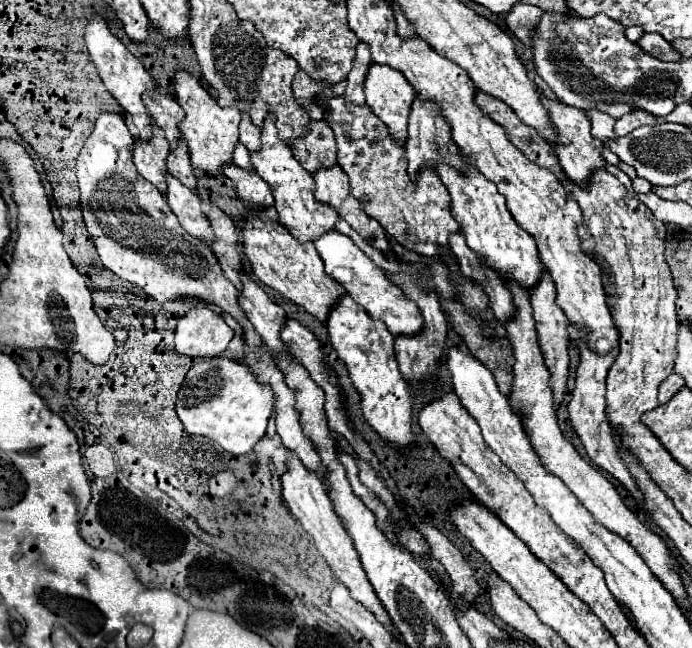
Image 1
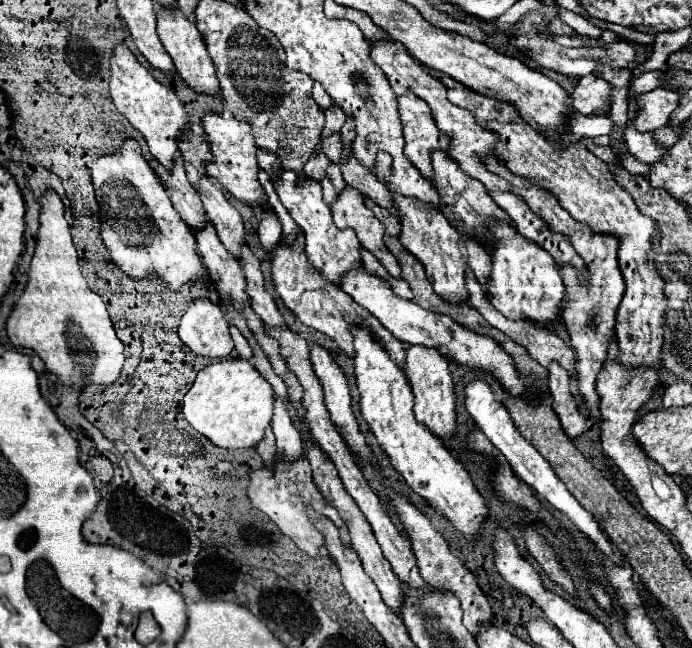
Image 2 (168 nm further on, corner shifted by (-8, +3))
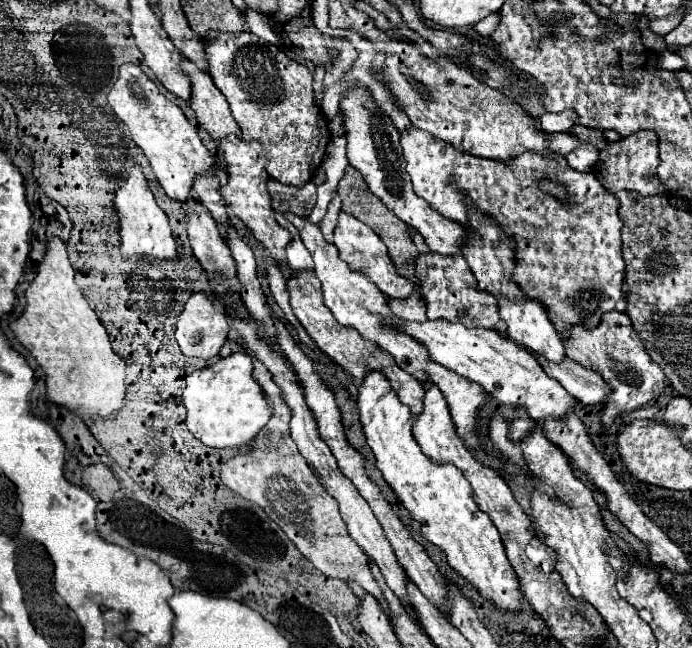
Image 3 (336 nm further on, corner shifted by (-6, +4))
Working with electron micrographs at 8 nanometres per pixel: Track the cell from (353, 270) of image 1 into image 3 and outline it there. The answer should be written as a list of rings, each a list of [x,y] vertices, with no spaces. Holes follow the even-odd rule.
[[[397,320],[409,336],[413,336],[417,342],[421,342],[427,350],[431,360],[439,362],[441,366],[461,374],[463,378],[481,384],[481,388],[489,394],[493,394],[501,404],[511,406],[525,406],[527,414],[533,420],[547,420],[549,416],[565,416],[573,410],[575,398],[553,378],[549,378],[541,364],[525,350],[517,348],[513,340],[507,336],[495,332],[495,330],[483,330],[483,328],[465,328],[463,324],[453,324],[447,320],[427,320],[427,322],[409,322],[409,320]]]

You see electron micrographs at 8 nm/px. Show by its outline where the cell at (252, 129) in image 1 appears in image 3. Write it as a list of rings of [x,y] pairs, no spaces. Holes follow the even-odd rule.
[[[269,178],[269,194],[271,194],[271,206],[279,212],[295,212],[301,216],[311,214],[317,201],[316,186],[312,181],[300,188],[285,186],[279,180]]]

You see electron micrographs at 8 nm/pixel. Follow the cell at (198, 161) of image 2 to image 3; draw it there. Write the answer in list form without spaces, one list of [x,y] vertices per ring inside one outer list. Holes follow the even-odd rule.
[[[215,170],[213,176],[201,176],[201,180],[197,180],[197,184],[193,184],[193,192],[195,192],[195,196],[197,196],[201,202],[205,202],[205,204],[209,204],[209,206],[219,204],[219,206],[223,208],[225,204],[221,202],[221,196],[219,196],[219,192],[217,192],[217,190],[221,188],[223,180],[225,180],[225,172]]]

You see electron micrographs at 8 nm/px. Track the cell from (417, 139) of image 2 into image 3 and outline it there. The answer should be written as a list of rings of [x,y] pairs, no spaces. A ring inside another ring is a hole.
[[[413,126],[401,132],[401,146],[403,146],[403,156],[407,160],[407,172],[413,182],[413,190],[417,196],[427,200],[431,208],[465,226],[467,208],[459,194],[459,190],[465,190],[471,196],[471,200],[477,204],[477,208],[481,208],[481,212],[489,212],[505,228],[505,232],[511,232],[515,236],[517,270],[513,272],[513,278],[529,298],[537,298],[547,306],[557,330],[565,338],[569,338],[569,332],[575,326],[583,326],[587,330],[597,328],[601,316],[617,306],[617,302],[623,296],[621,286],[625,276],[625,264],[621,256],[623,222],[617,216],[619,200],[611,192],[605,192],[605,188],[601,188],[601,182],[591,172],[577,172],[569,168],[563,156],[553,156],[553,154],[539,156],[531,152],[513,158],[509,164],[501,164],[497,160],[479,158],[461,152],[449,142],[437,140],[429,132],[421,132],[419,128]],[[543,176],[567,186],[569,206],[561,204],[557,198],[537,188],[537,180]]]

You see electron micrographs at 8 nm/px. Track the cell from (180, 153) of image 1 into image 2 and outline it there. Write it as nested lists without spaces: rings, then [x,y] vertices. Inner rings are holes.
[[[203,177],[197,189],[199,189],[199,195],[203,197],[207,217],[213,223],[219,235],[219,241],[223,241],[225,249],[239,261],[241,247],[245,245],[245,231],[243,231],[243,221],[239,211],[229,205],[221,189],[217,189],[211,181],[207,181],[207,177]]]

